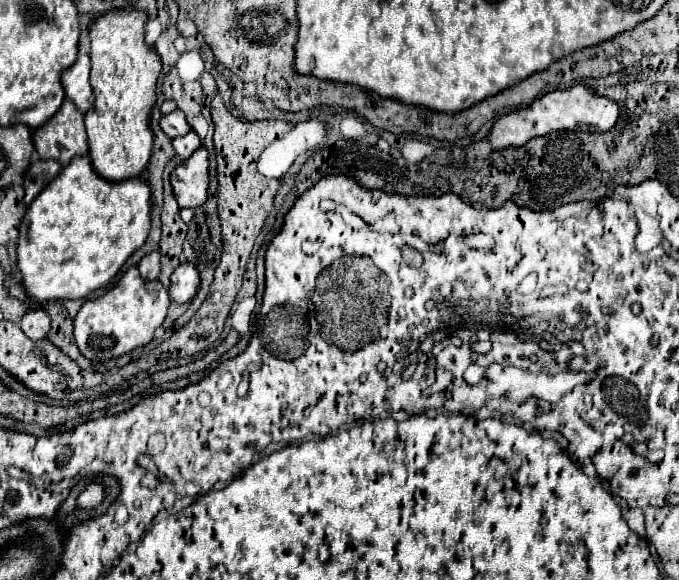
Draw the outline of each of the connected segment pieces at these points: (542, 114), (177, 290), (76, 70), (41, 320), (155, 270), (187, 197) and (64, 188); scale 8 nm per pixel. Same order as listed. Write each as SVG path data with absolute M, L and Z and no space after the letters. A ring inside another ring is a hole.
M574 86L570 90L554 90L544 94L542 98L534 100L530 106L520 108L518 112L506 114L498 120L498 124L492 126L490 130L490 146L492 150L500 150L504 146L524 146L528 140L544 136L548 132L556 130L586 130L586 132L608 132L616 120L618 120L618 106L602 96L596 96L592 90L584 86Z
M192 262L180 264L174 274L172 274L172 284L170 284L170 298L178 304L190 302L198 290L200 290L200 274Z
M82 46L82 50L78 52L78 60L62 72L62 86L66 90L66 98L72 100L82 114L86 114L94 106L94 92L88 82L88 68L90 58Z
M28 310L20 320L20 328L28 334L28 338L42 340L50 330L50 318L44 310Z
M160 252L146 254L140 260L138 270L140 270L140 274L142 274L144 280L158 280L158 276L160 276Z
M196 150L188 160L184 160L170 176L174 196L180 208L196 210L208 200L208 186L210 186L210 164L208 164L208 150Z
M76 156L66 168L62 168L62 172L36 196L36 202L32 202L24 214L24 220L20 224L20 240L18 240L18 268L22 272L22 284L26 288L26 292L36 300L36 302L48 302L48 300L78 300L78 298L86 298L88 294L92 294L94 290L100 290L104 286L108 286L114 276L120 272L120 268L124 266L124 262L146 242L148 234L150 234L150 186L148 182L144 182L142 178L130 178L130 180L122 180L122 182L110 182L104 180L102 176L96 174L96 170L92 168L92 162L88 156Z

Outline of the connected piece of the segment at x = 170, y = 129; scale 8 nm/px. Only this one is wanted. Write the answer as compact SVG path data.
M174 110L170 114L164 114L160 120L160 126L170 138L178 138L180 134L188 134L188 130L192 130L192 126L188 124L182 110Z

